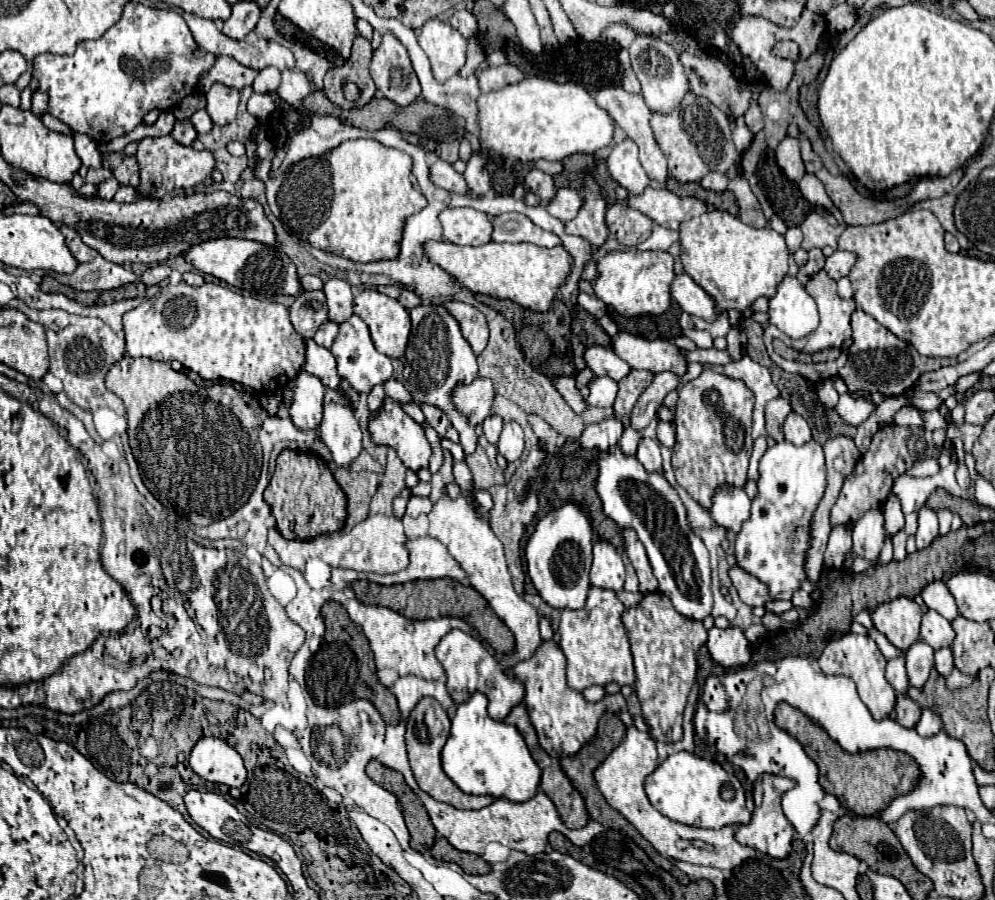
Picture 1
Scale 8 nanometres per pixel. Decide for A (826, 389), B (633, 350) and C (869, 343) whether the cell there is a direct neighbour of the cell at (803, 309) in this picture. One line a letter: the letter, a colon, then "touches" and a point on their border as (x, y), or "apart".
A: apart
B: apart
C: apart

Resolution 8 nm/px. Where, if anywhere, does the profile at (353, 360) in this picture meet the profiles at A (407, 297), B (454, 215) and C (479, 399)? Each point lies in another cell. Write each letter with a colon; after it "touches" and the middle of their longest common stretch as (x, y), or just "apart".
A: apart
B: apart
C: apart

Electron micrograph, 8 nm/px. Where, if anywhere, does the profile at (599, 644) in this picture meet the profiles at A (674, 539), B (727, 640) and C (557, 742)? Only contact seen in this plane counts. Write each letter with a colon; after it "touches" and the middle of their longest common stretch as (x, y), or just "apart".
A: apart
B: apart
C: touches (565, 671)

